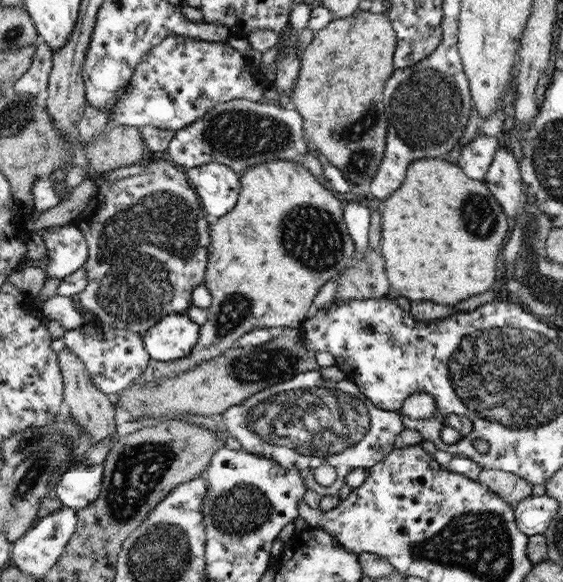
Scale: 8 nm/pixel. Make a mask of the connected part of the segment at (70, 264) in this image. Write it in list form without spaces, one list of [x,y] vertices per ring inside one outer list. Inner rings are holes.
[[[75,223],[50,230],[40,229],[36,233],[44,239],[48,249],[44,269],[47,278],[65,279],[87,262],[89,249]]]

